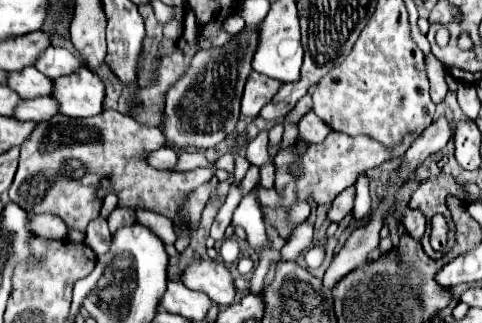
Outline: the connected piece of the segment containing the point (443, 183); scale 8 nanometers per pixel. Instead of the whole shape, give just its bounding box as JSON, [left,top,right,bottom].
[410,176,466,260]

